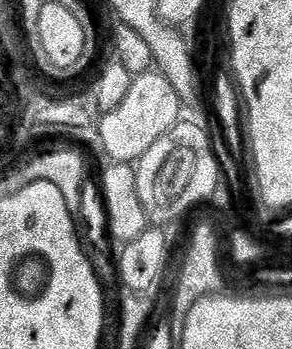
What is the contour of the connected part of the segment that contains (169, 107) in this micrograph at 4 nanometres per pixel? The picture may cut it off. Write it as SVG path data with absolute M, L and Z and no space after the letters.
M160 72L136 75L131 84L131 92L109 114L104 115L101 122L101 146L110 154L113 162L136 163L155 144L155 140L163 140L171 128L182 121L183 103L175 88Z

